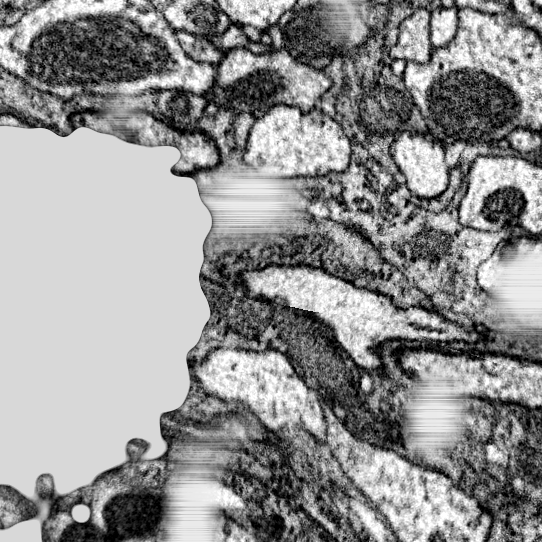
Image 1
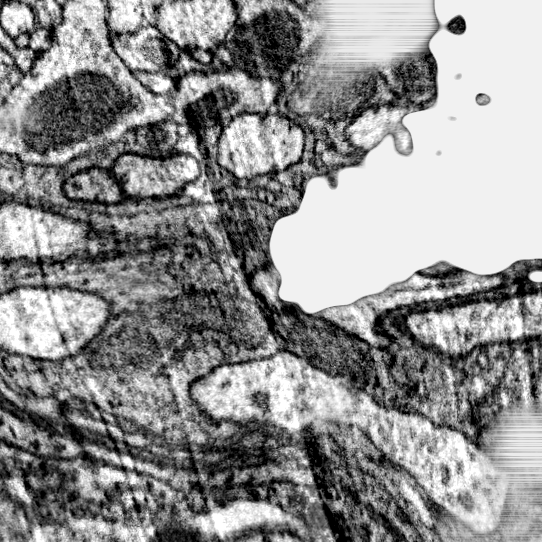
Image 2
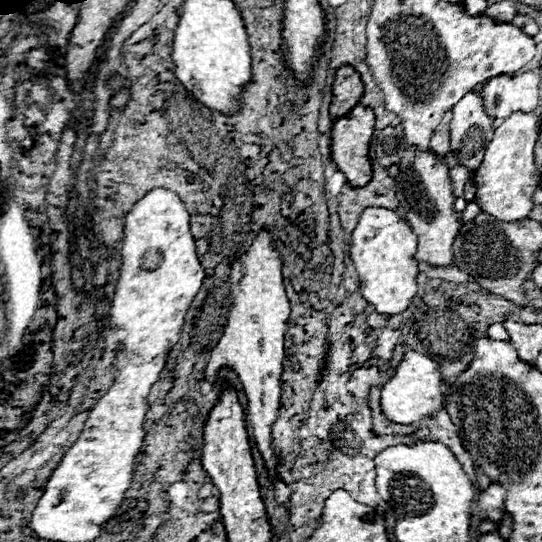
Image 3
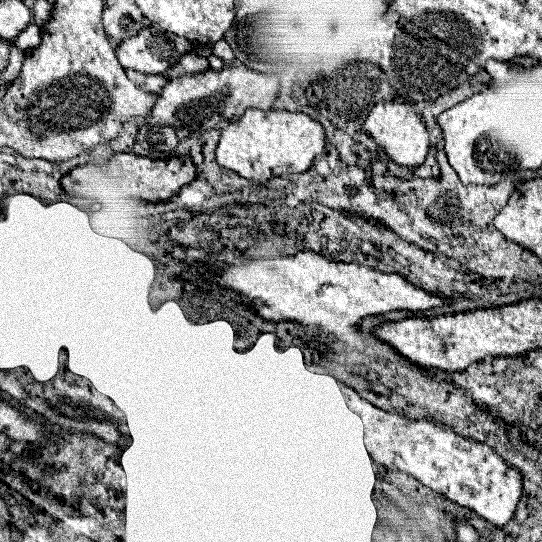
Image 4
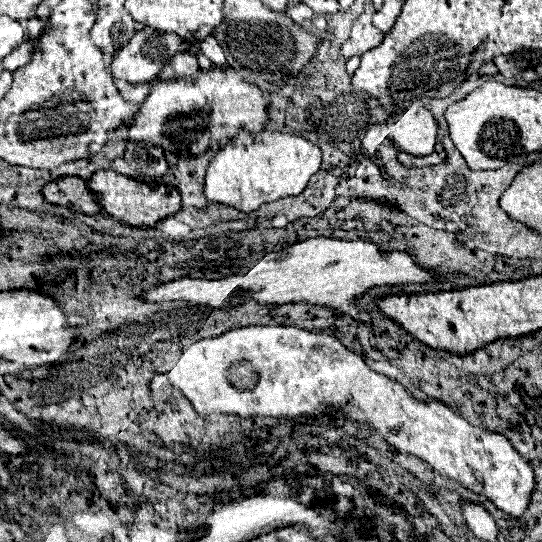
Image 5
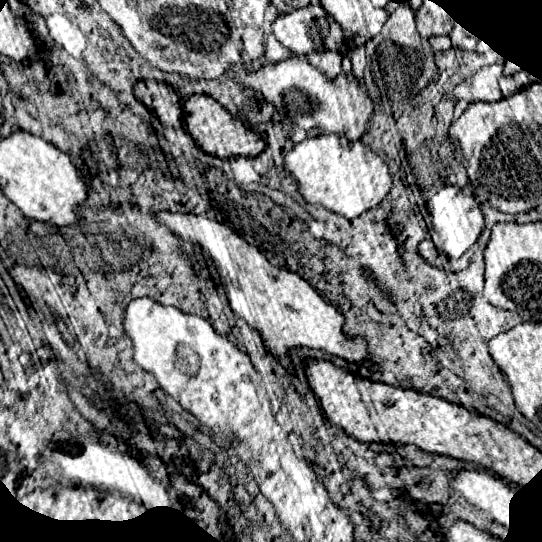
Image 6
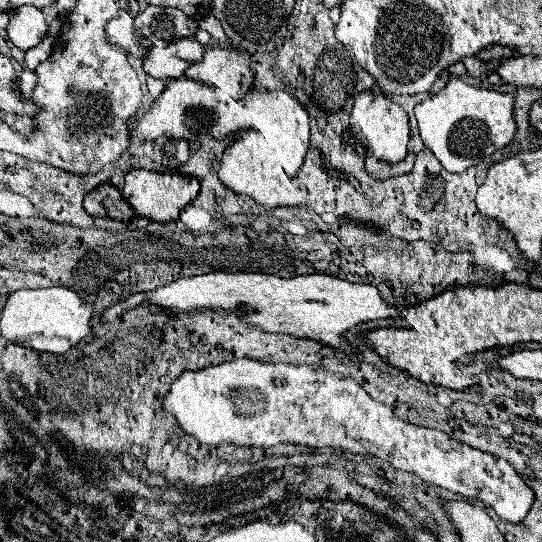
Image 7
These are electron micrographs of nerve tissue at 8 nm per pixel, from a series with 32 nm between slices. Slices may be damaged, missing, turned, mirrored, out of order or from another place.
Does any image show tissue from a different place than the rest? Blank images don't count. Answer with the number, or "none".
none

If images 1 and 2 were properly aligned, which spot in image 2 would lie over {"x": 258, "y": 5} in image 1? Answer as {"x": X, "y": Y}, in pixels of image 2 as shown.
{"x": 200, "y": 27}

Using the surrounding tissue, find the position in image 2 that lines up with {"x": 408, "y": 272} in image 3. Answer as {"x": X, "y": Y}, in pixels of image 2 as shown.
{"x": 272, "y": 124}

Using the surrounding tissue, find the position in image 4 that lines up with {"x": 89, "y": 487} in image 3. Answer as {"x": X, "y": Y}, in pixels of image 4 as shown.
{"x": 469, "y": 469}

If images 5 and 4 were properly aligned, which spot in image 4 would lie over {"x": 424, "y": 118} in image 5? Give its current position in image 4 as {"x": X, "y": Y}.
{"x": 413, "y": 125}

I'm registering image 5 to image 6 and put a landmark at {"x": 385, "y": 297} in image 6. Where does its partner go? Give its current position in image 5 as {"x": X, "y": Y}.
{"x": 394, "y": 210}

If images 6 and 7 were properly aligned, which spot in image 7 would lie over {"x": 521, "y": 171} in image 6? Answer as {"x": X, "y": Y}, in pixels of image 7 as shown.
{"x": 411, "y": 46}

